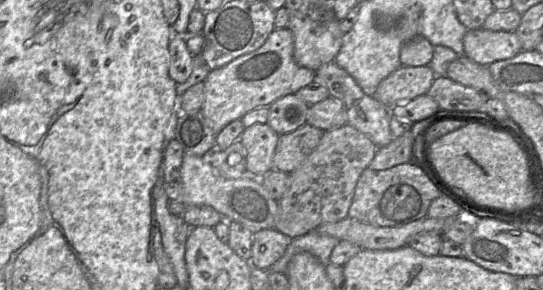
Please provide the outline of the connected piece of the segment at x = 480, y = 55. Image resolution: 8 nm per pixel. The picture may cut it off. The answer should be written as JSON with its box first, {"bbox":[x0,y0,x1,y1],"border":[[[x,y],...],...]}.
{"bbox":[463,30,522,65],"border":[[[467,30],[463,37],[464,55],[480,65],[514,57],[522,51],[515,31]]]}

